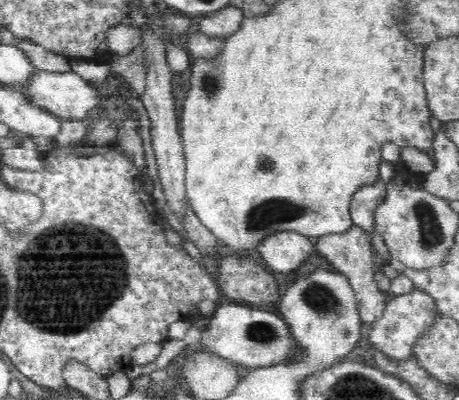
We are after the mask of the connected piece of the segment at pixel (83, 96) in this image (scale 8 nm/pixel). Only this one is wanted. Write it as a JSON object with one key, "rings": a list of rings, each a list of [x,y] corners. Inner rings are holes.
{"rings":[[[37,69],[33,80],[27,86],[23,86],[22,90],[35,105],[67,120],[87,118],[89,116],[87,112],[95,108],[95,102],[99,102],[99,92],[91,84],[87,84],[82,76],[73,71],[48,72]]]}

